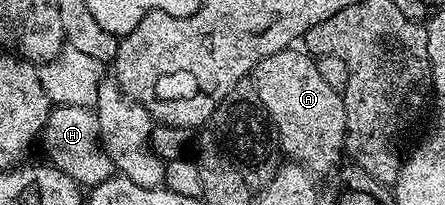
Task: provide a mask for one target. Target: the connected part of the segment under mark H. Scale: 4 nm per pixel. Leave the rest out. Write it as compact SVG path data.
M56 105L49 108L42 134L42 145L43 141L44 153L48 156L45 157L47 164L70 175L70 179L74 179L81 187L101 185L116 173L114 163L100 144L98 119L91 108L83 105Z

